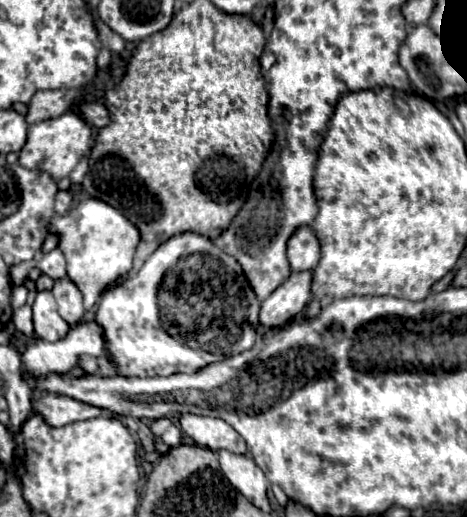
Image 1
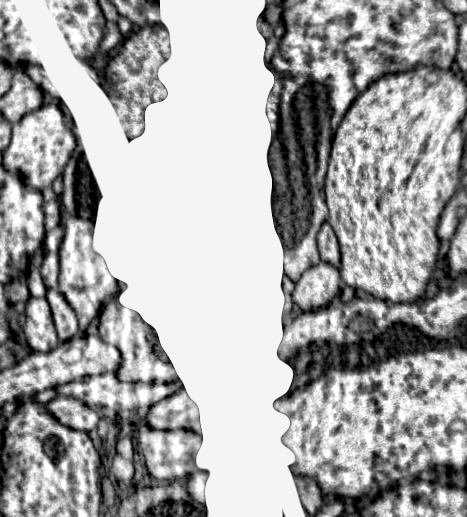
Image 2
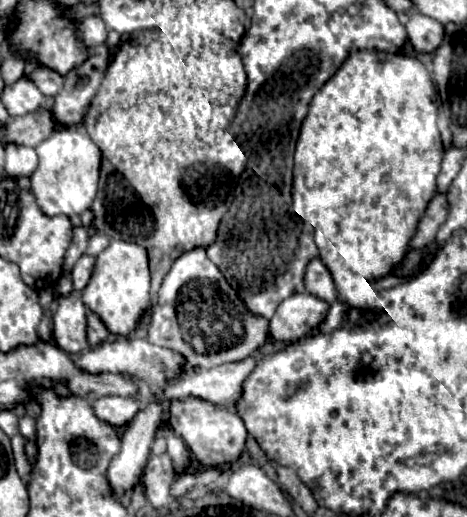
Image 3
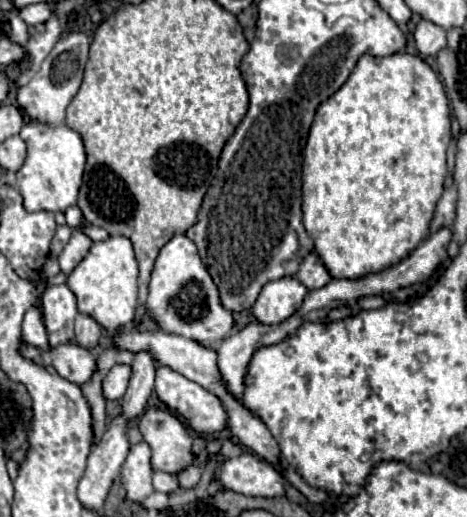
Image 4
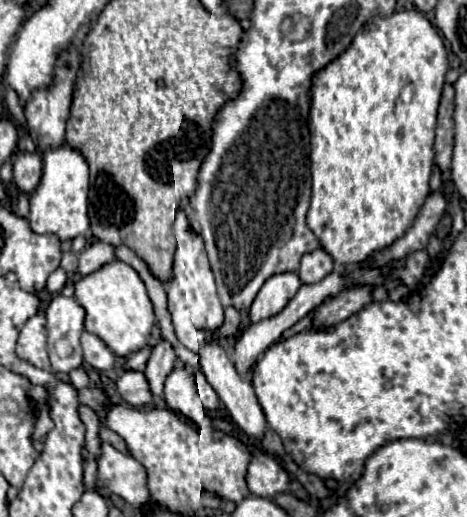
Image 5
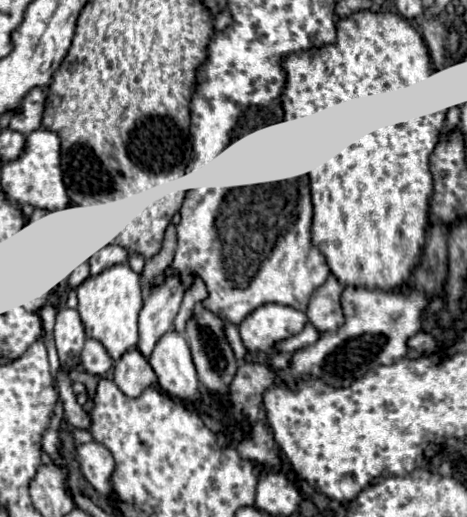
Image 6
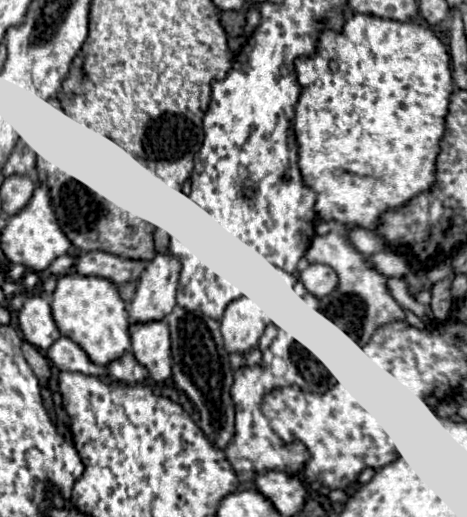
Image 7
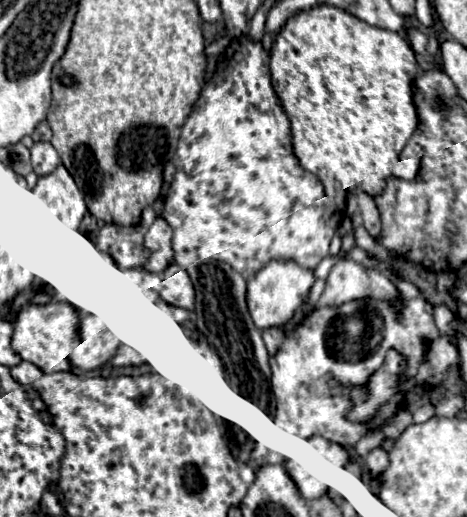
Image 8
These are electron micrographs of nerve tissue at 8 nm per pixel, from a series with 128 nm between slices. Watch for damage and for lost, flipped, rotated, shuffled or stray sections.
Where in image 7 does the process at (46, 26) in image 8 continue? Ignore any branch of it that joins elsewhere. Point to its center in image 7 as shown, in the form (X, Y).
(58, 24)

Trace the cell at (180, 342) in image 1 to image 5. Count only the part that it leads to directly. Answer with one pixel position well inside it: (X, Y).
(195, 290)

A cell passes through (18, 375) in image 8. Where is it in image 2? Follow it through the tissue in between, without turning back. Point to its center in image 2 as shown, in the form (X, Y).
(67, 325)

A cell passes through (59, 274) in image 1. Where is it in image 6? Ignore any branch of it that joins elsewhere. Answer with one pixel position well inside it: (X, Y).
(100, 259)

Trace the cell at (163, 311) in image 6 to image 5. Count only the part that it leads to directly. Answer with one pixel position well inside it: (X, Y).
(163, 361)

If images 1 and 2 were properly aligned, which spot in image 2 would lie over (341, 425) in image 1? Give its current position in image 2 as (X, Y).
(358, 409)

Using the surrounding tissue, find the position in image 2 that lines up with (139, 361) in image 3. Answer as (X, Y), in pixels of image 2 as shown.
(105, 362)

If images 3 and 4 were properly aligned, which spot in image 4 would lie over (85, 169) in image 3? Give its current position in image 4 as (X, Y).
(74, 155)

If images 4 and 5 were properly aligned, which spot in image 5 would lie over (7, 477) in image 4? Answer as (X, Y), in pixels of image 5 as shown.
(12, 483)

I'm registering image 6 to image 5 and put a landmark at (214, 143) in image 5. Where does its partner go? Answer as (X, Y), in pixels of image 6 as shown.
(205, 146)

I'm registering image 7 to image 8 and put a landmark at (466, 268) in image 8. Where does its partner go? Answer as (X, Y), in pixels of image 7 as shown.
(450, 283)

